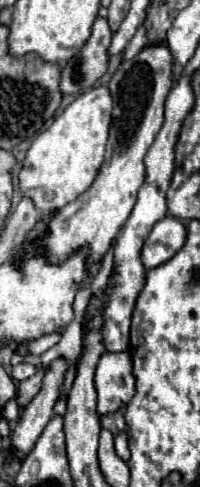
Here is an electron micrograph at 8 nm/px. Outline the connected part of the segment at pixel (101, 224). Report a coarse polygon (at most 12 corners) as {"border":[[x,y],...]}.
{"border":[[162,43],[120,63],[94,185],[58,209],[52,263],[82,245],[100,261],[146,177],[174,55]]}

